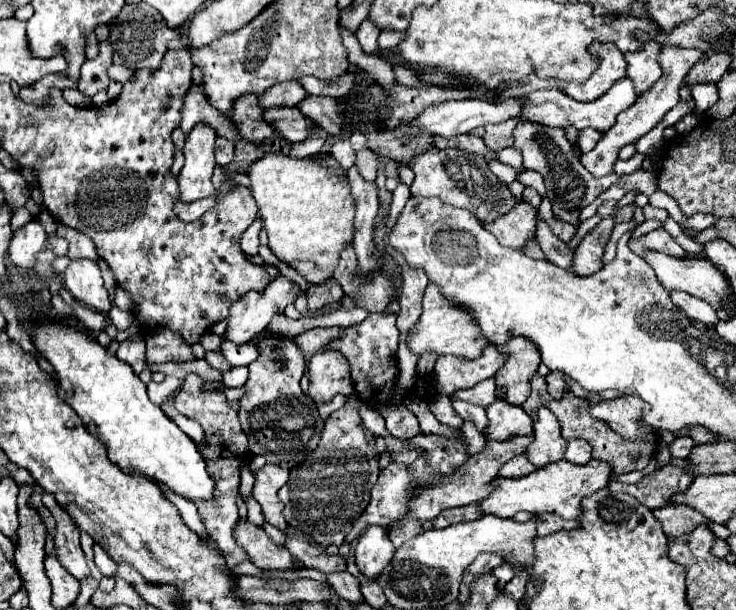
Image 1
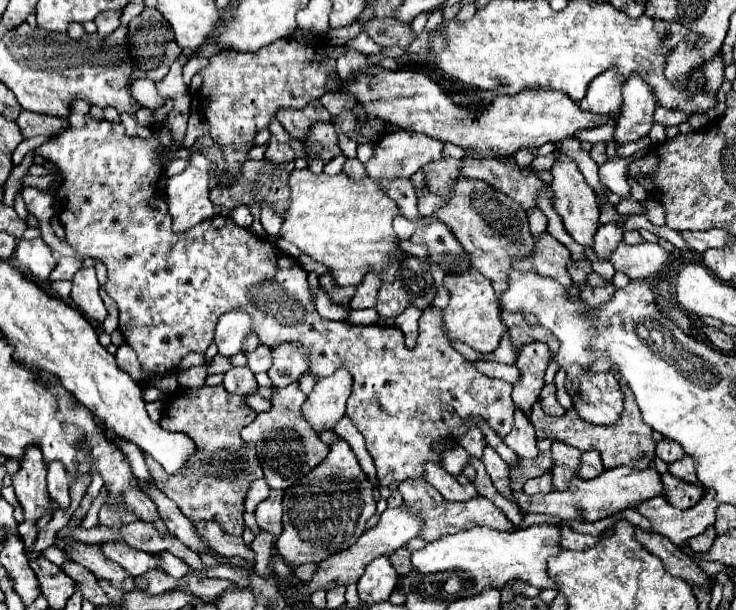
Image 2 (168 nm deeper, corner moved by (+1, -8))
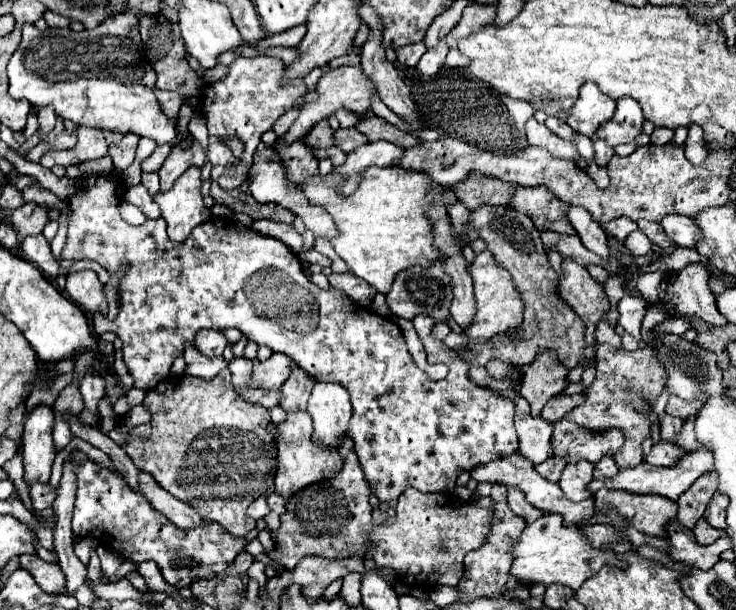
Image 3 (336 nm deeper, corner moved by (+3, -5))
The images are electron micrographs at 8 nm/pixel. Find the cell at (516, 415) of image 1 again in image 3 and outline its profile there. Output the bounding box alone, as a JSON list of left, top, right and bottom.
[515,396,551,464]

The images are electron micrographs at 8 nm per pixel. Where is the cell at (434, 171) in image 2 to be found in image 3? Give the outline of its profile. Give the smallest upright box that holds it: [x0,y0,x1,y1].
[451,172,513,210]

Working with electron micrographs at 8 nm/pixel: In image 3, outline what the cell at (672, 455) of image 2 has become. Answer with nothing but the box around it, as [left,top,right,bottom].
[659,414,683,442]

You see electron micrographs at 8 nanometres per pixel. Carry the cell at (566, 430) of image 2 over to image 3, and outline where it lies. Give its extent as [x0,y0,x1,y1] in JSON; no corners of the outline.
[565,344,663,469]

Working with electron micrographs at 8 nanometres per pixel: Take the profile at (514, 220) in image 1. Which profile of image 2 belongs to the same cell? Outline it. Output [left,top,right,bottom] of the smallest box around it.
[513,233,573,289]

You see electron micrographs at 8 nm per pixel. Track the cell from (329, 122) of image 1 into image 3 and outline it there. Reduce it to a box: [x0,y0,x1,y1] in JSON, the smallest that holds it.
[355,116,415,148]

